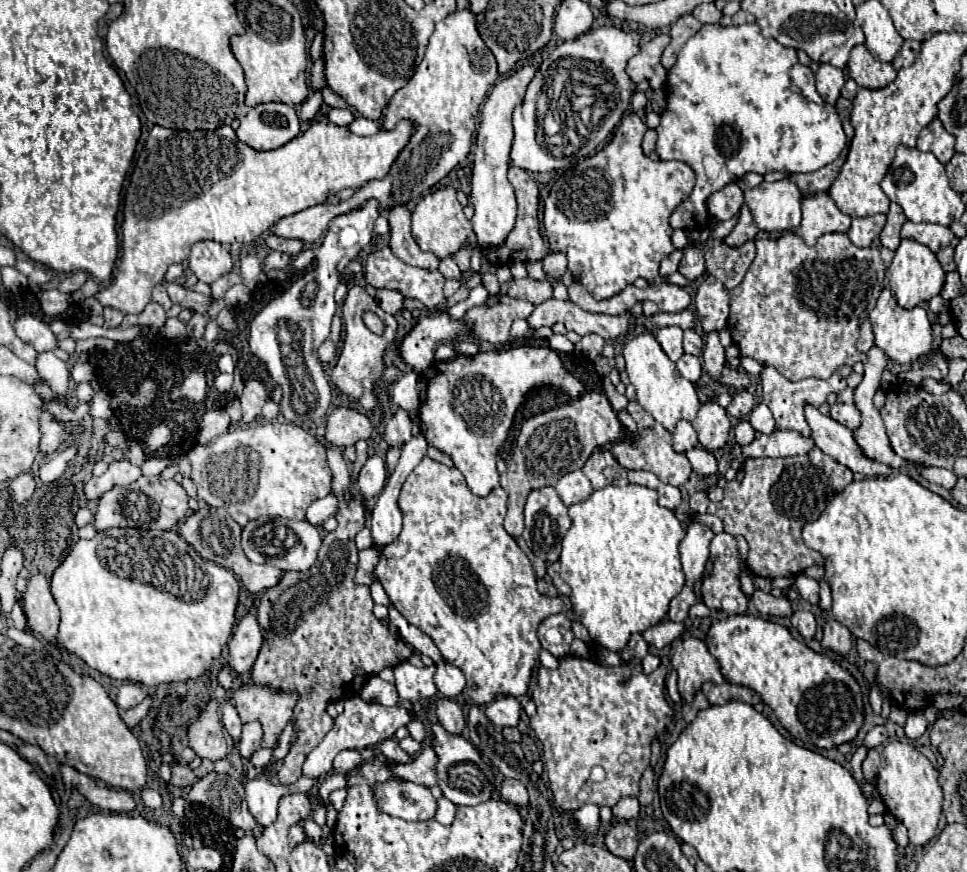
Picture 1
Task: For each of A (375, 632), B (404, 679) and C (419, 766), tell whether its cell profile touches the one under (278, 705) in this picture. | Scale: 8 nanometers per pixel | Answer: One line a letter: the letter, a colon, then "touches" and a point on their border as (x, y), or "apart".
A: touches (279, 690)
B: apart
C: apart

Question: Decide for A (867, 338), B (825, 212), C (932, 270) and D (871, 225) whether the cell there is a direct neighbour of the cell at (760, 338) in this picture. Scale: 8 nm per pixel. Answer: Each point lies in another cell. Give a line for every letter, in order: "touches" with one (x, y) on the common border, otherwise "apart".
A: touches (859, 337)
B: touches (818, 238)
C: touches (885, 275)
D: touches (855, 244)

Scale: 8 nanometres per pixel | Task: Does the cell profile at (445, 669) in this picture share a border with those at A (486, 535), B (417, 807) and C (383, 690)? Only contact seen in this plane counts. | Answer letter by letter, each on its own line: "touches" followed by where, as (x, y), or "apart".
A: touches (462, 671)
B: apart
C: apart

